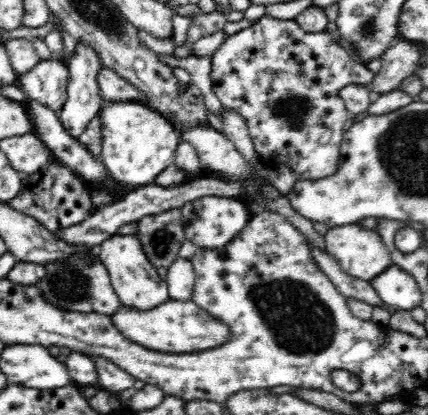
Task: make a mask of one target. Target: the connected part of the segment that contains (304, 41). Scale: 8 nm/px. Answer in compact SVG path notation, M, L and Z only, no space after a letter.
M263 16L261 19L258 19L253 23L253 25L250 25L250 27L246 27L246 29L242 29L242 31L238 31L238 33L234 33L234 35L228 36L224 43L222 43L222 46L212 55L212 70L210 70L210 77L212 80L212 87L213 92L216 97L221 101L223 109L227 109L228 111L233 111L234 113L237 113L238 115L242 116L244 120L246 120L246 126L248 126L248 132L250 132L250 138L252 138L255 150L257 151L258 155L263 161L271 161L273 159L278 159L280 161L280 167L287 168L292 170L296 177L300 181L304 180L315 180L315 179L322 179L323 177L328 177L329 175L332 175L336 169L338 169L339 166L339 153L340 153L340 144L343 141L343 134L344 132L344 124L346 121L348 121L348 108L345 106L345 101L341 98L340 91L342 87L346 87L347 85L364 85L368 86L369 84L373 83L373 79L375 77L375 74L366 68L366 65L356 63L349 54L349 51L344 49L344 47L340 46L339 43L336 42L336 39L338 38L338 33L333 32L329 33L328 31L322 31L322 32L304 32L304 29L300 28L300 25L296 24L295 20L280 20L275 19L269 16Z

